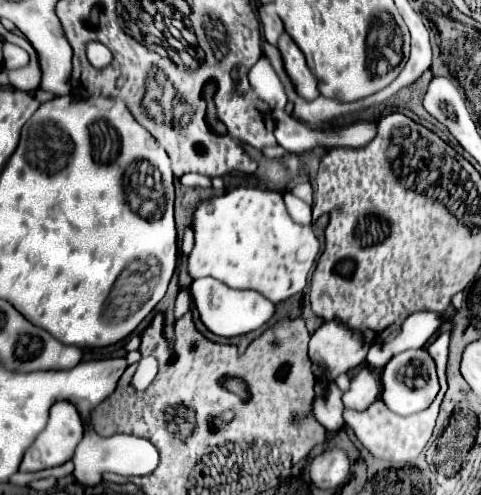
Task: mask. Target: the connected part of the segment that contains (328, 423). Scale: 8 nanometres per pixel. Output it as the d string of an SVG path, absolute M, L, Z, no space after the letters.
M334 381L329 382L327 391L323 397L315 399L313 403L313 415L315 419L331 433L339 431L343 427L343 401L341 391L337 389Z

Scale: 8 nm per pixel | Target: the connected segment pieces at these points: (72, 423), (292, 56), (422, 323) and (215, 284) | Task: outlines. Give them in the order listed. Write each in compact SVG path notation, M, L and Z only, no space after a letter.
M67 401L55 403L49 411L47 427L33 443L33 451L37 451L37 455L31 457L27 453L19 465L19 471L31 473L71 461L81 437L83 423L77 409Z
M283 33L279 43L277 43L281 55L283 55L283 63L285 63L285 71L287 75L291 77L297 93L307 99L307 101L313 101L319 97L319 91L317 91L317 81L315 77L311 75L307 63L305 63L305 55L303 51L295 45L295 41Z
M419 311L419 313L409 315L395 333L391 333L385 341L375 343L369 349L367 363L371 367L381 369L393 355L397 355L405 349L425 347L429 343L429 339L437 333L441 323L443 323L443 317L437 313L431 313L431 311Z
M213 277L195 279L191 283L191 289L195 295L195 305L199 309L199 317L201 317L203 325L219 337L237 337L237 335L245 335L249 331L255 331L261 325L265 325L275 311L275 305L269 299L261 297L259 291L231 289Z

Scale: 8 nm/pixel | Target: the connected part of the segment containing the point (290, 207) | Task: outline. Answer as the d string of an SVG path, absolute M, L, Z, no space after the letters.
M285 195L285 205L293 221L301 225L311 225L311 205L297 199L295 195Z

